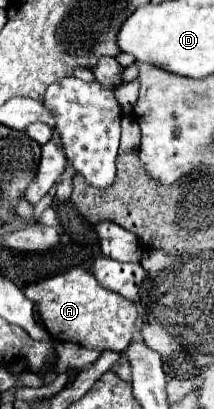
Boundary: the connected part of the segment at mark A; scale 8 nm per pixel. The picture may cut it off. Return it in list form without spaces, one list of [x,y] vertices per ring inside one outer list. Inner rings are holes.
[[[72,268],[68,274],[56,274],[28,284],[24,294],[38,306],[46,330],[58,342],[74,342],[92,350],[124,350],[136,330],[136,306],[120,294],[100,288],[94,274],[86,268]],[[64,334],[64,336],[58,336]]]

